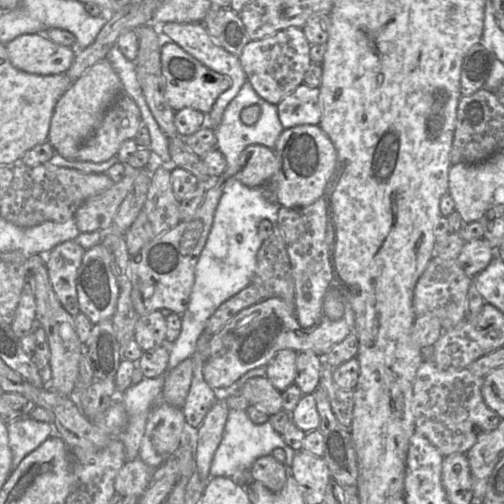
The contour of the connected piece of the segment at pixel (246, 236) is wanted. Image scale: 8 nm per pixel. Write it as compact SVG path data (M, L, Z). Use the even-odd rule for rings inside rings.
M233 177L227 179L207 242L196 265L195 282L188 308L181 315L180 335L174 343L167 344L170 353L168 370L193 356L197 341L204 333L209 318L222 303L252 283L257 254L263 243L258 234L258 225L262 220L268 219L276 226L280 207L278 203L269 202L263 196L261 188L247 187ZM237 235L242 236L242 241L237 241Z

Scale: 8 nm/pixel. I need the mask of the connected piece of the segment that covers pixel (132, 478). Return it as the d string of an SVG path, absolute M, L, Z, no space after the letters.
M140 458L125 462L115 477L116 493L140 497L150 482L153 470Z

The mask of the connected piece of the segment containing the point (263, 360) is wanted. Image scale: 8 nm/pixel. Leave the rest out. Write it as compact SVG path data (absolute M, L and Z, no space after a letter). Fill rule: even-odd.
M281 298L264 299L240 311L219 332L211 336L209 352L203 368L205 381L214 390L227 389L248 371L267 366L282 350L298 353L312 351L321 358L349 333L354 331L355 315L348 301L344 303L344 314L339 320L331 320L325 314L310 328L300 326L295 303Z

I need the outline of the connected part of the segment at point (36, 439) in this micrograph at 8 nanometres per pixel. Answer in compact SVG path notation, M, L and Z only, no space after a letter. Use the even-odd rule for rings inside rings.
M20 417L7 423L7 432L12 452L12 471L24 457L54 434L54 427L50 423Z

